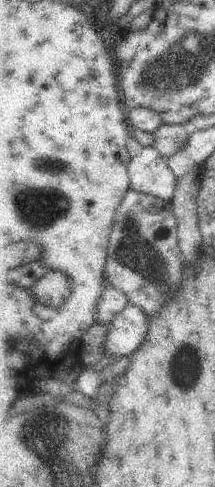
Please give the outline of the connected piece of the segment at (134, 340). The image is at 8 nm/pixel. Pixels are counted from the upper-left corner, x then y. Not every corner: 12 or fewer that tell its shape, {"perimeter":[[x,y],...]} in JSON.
{"perimeter":[[130,303],[111,324],[106,357],[133,356],[149,336],[142,306]]}

